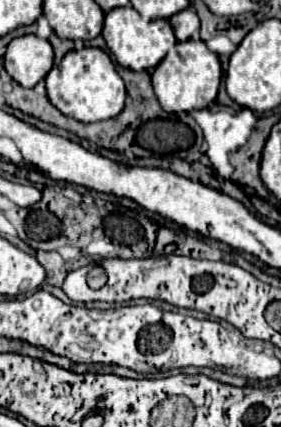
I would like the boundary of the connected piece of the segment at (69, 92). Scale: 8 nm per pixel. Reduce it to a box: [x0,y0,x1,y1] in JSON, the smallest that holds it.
[44,47,126,123]

